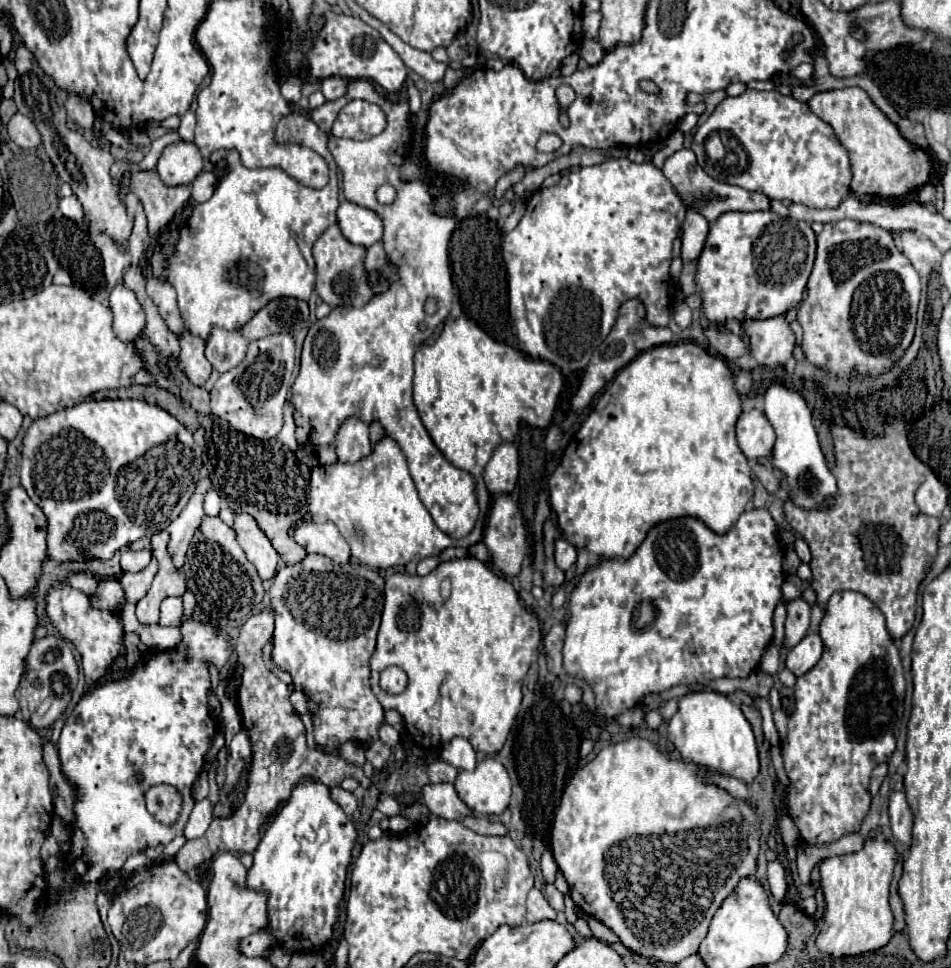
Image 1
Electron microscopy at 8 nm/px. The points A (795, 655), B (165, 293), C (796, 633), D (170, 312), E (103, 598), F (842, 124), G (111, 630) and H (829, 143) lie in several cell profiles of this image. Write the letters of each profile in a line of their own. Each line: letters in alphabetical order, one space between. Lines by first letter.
A
B D
C
E
F
G
H

